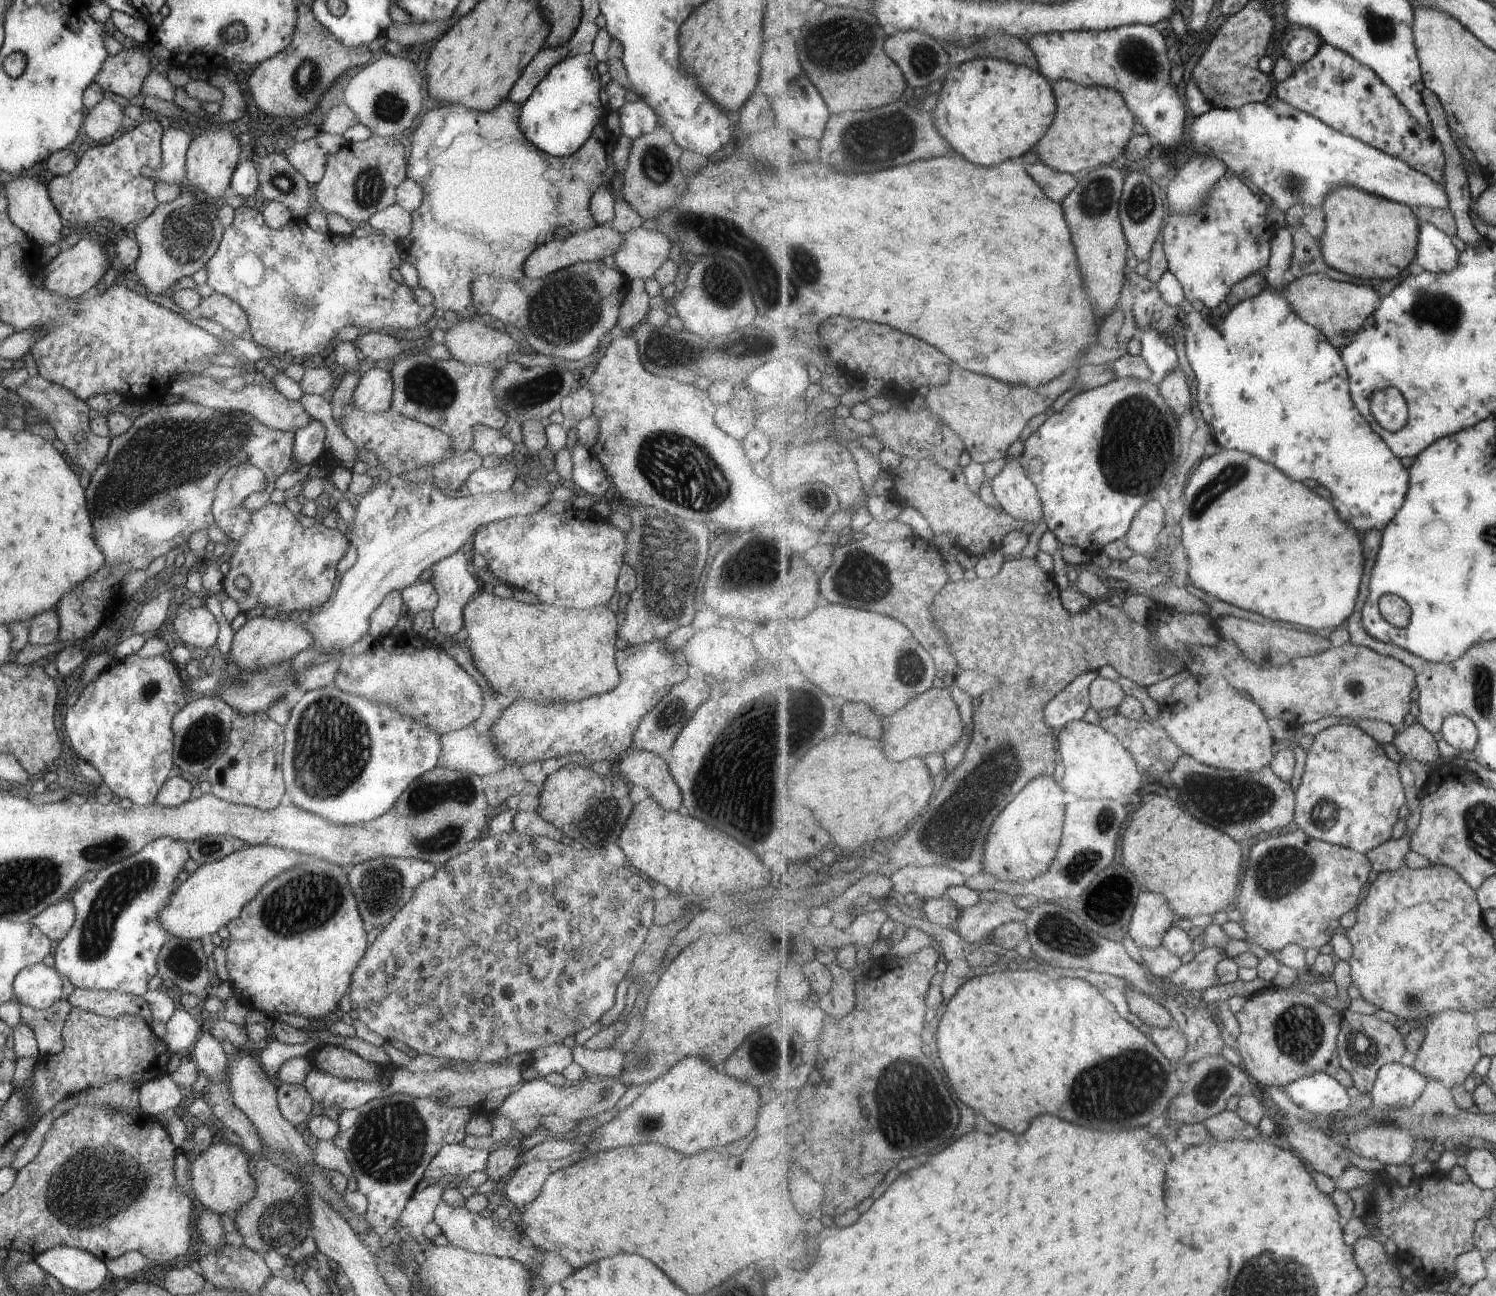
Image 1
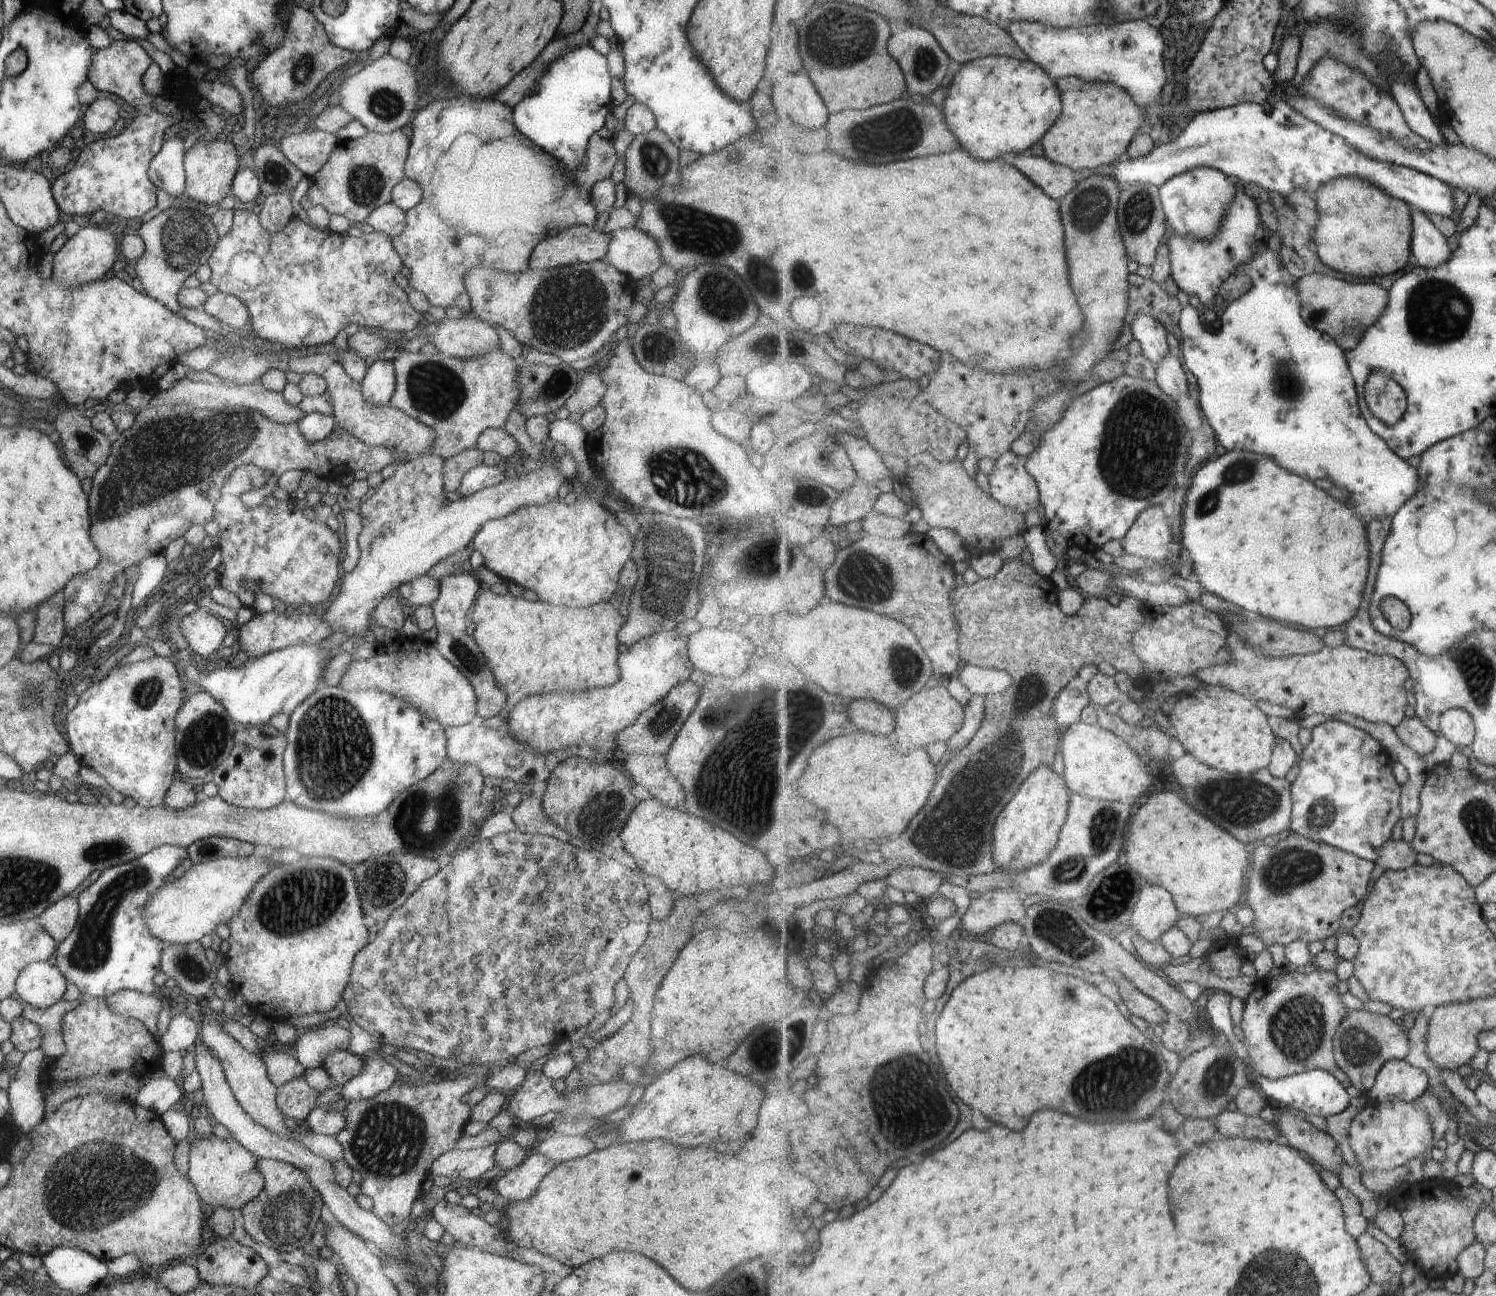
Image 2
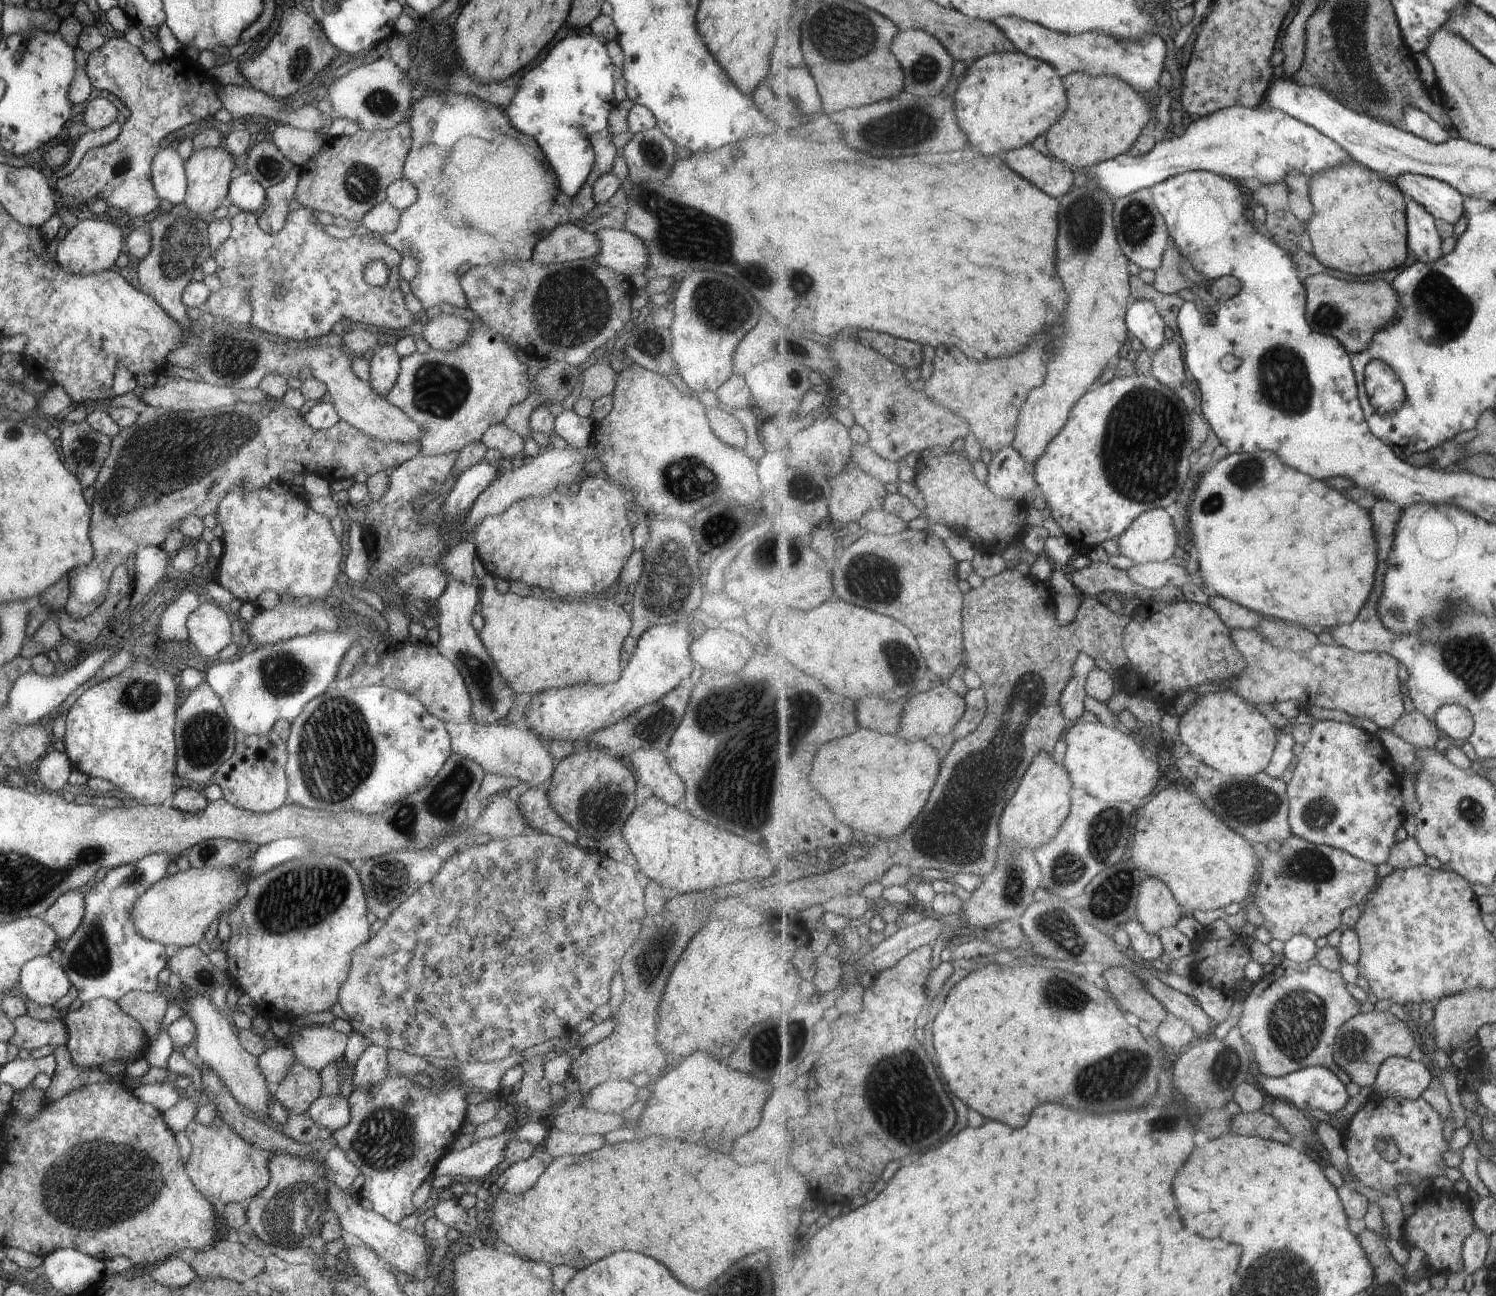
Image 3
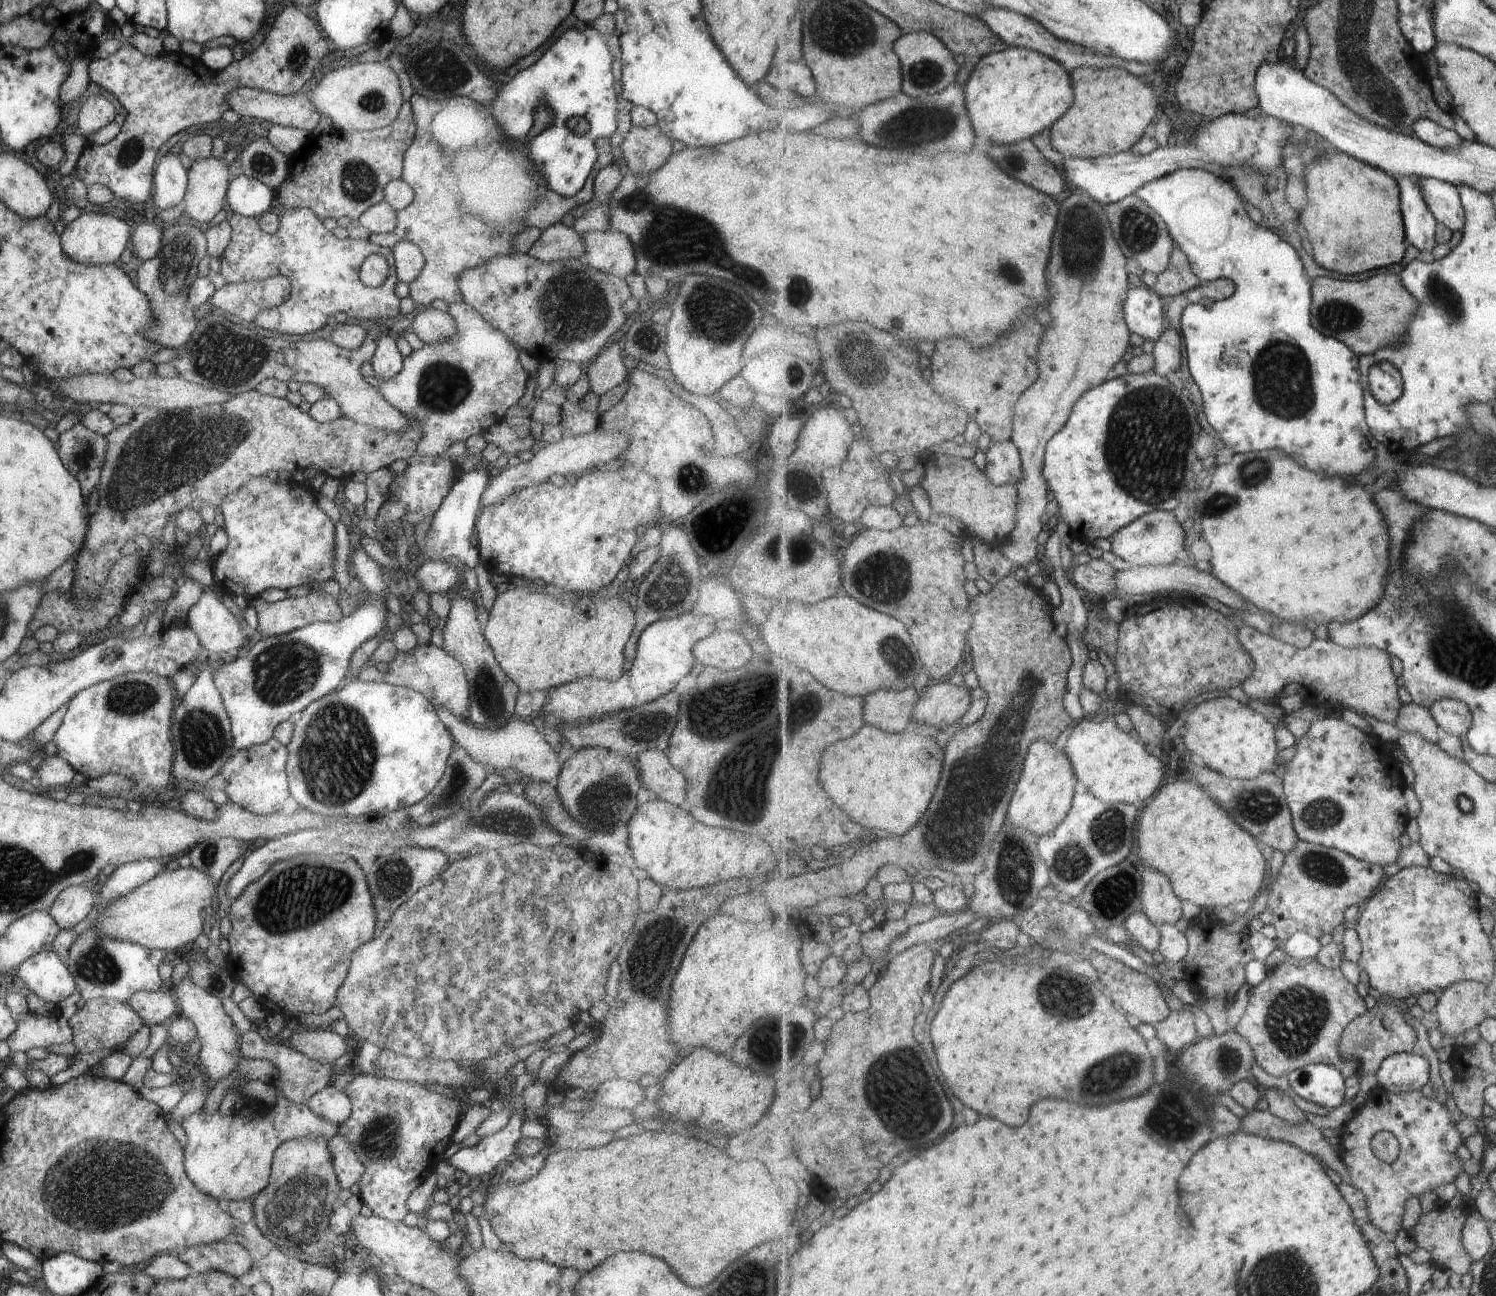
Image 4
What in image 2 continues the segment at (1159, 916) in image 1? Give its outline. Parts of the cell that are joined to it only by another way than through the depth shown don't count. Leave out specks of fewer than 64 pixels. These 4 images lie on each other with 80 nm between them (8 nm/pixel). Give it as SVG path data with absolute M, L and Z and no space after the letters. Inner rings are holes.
M1144 884L1132 914L1132 928L1148 941L1159 941L1164 932L1177 926L1181 914L1172 894L1163 887Z

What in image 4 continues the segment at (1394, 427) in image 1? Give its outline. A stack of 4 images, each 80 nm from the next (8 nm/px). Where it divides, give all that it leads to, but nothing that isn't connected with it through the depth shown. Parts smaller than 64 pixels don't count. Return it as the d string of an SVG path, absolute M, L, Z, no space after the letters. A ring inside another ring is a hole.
M1390 362L1373 363L1368 375L1370 391L1381 404L1395 404L1403 396L1402 374Z

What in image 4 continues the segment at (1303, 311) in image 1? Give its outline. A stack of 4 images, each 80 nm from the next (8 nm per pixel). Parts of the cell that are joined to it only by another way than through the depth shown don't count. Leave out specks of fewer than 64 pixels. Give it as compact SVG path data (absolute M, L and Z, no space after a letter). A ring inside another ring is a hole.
M1375 275L1364 281L1347 281L1328 276L1311 279L1312 323L1328 337L1337 337L1358 355L1370 355L1381 347L1394 345L1401 334L1405 334L1408 322L1418 309L1417 299L1405 288L1400 275Z

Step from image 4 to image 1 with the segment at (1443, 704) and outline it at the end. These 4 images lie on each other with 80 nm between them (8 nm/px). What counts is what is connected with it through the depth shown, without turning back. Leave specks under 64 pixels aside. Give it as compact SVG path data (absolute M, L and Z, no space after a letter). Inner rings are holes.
M1453 715L1445 719L1442 738L1460 752L1473 752L1480 739L1480 732L1465 715Z

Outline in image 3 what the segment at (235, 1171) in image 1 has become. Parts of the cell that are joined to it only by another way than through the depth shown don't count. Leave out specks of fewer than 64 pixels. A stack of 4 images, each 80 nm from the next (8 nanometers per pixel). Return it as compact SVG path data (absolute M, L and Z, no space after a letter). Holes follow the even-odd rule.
M193 1118L187 1123L184 1133L190 1142L184 1169L193 1186L212 1205L249 1201L266 1187L270 1177L267 1163L272 1154L246 1143L228 1124L222 1122L217 1127L202 1125Z

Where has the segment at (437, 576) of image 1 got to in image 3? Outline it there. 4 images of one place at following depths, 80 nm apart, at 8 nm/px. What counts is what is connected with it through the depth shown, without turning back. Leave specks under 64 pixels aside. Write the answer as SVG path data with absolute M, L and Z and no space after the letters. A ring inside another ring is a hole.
M451 579L447 581L443 592L432 601L438 609L436 618L439 637L436 647L461 673L471 699L472 719L479 724L493 724L507 714L516 694L497 672L489 653L471 626L471 616L478 604L477 589L478 585L475 582Z

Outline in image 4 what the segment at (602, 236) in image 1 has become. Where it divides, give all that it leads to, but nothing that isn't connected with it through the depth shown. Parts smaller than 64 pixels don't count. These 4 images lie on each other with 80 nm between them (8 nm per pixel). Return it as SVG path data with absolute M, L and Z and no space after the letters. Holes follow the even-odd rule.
M560 222L549 225L549 228L542 229L527 253L546 263L581 259L584 242L580 234Z

